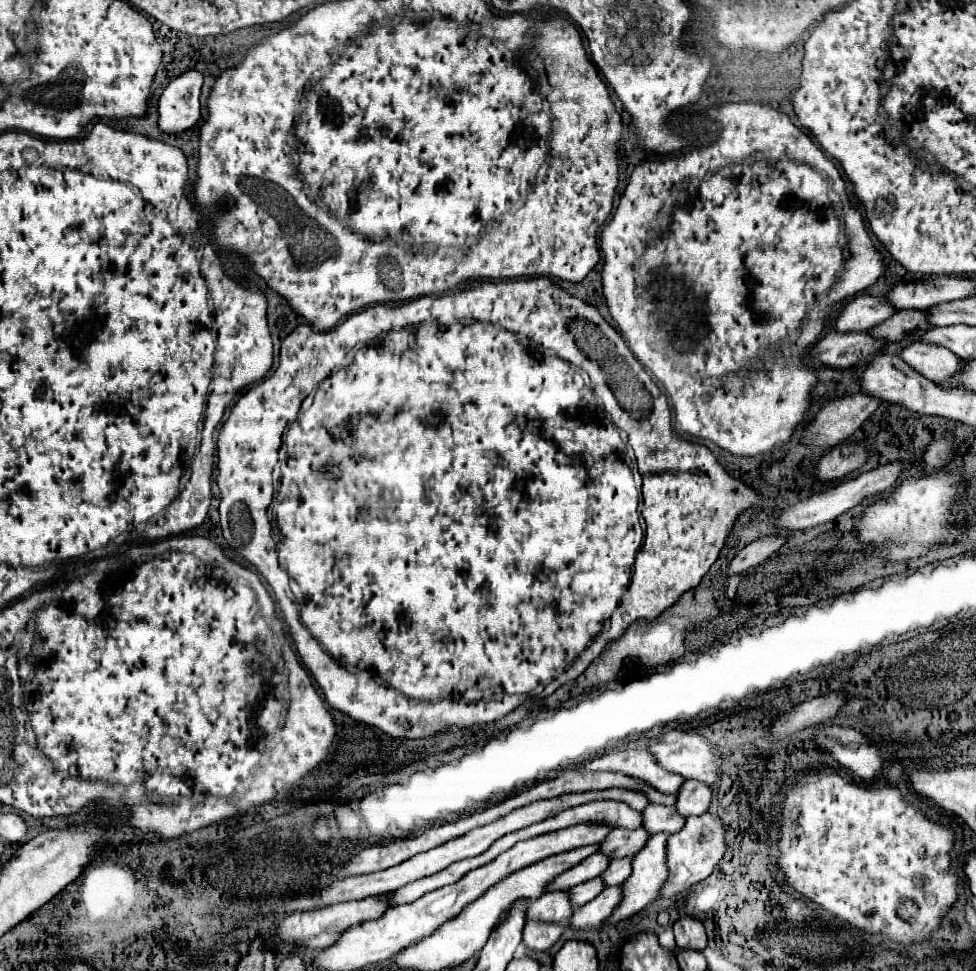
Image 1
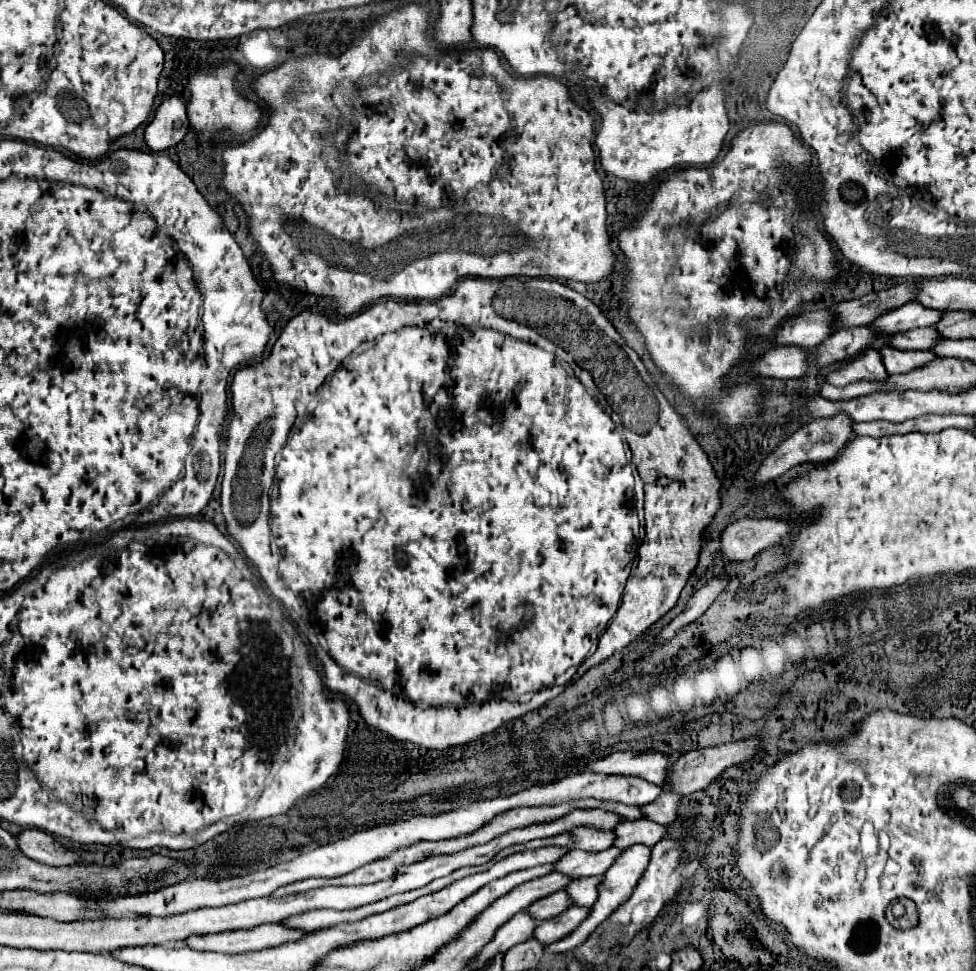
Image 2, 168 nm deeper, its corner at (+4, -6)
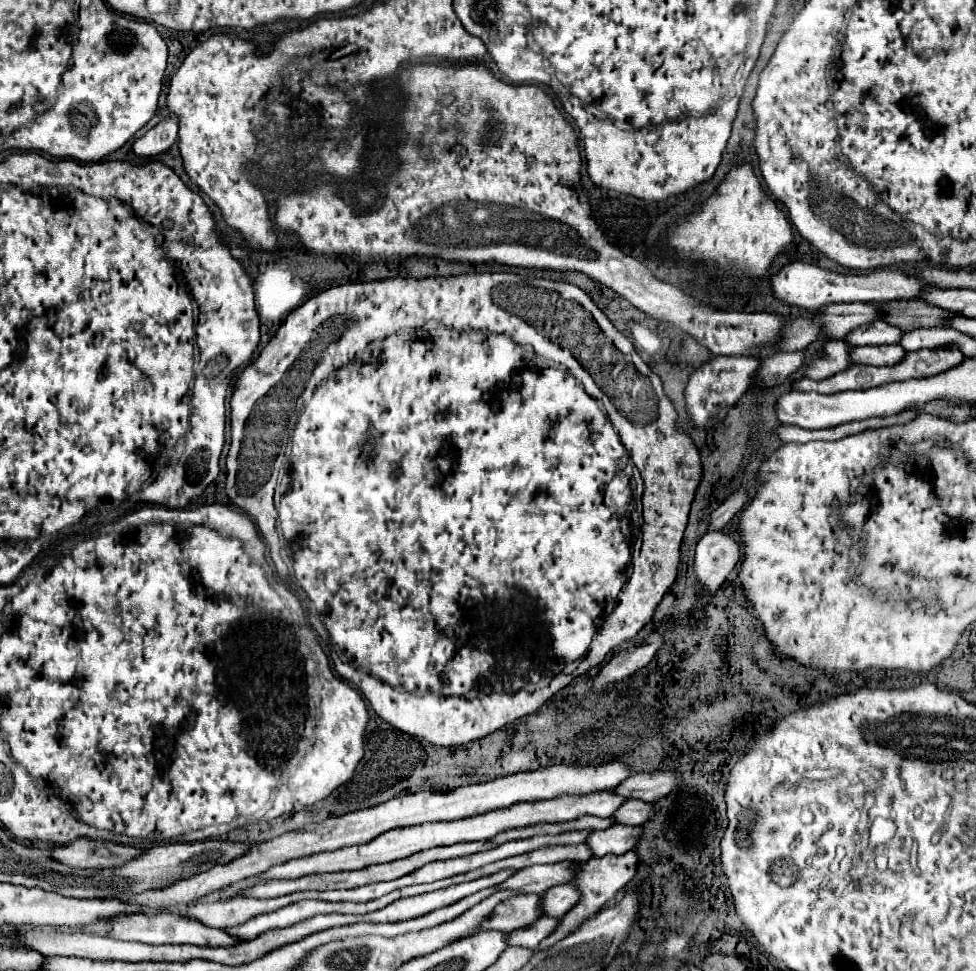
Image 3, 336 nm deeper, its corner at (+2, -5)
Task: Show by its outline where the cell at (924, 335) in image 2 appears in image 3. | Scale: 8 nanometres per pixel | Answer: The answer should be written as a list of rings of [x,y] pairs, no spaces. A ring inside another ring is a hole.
[[[876,321],[876,325],[868,325],[868,329],[856,329],[856,333],[850,333],[846,341],[854,347],[860,345],[894,345],[900,343],[904,331],[900,327],[894,327],[886,321]]]

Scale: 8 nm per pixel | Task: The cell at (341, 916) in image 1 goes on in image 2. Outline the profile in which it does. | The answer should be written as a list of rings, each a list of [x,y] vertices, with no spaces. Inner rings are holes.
[[[276,924],[276,926],[256,926],[254,930],[234,930],[230,934],[208,934],[208,936],[192,934],[192,938],[186,938],[184,944],[194,950],[242,954],[242,952],[254,952],[254,950],[264,950],[270,946],[294,942],[304,934],[306,932],[290,930]]]

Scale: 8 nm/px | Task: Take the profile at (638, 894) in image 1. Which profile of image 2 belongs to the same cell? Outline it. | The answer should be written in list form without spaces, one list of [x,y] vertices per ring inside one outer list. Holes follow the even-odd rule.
[[[636,844],[636,846],[626,848],[626,850],[618,856],[618,862],[614,862],[614,866],[610,866],[610,870],[606,870],[606,874],[602,876],[602,886],[598,886],[598,900],[596,900],[594,906],[590,908],[590,914],[584,918],[584,922],[582,922],[576,930],[572,930],[566,938],[562,938],[562,940],[558,940],[558,942],[554,942],[554,944],[548,944],[548,946],[546,946],[546,952],[550,952],[550,954],[560,954],[560,952],[568,952],[568,950],[574,950],[576,946],[580,946],[580,944],[592,934],[592,930],[594,930],[598,924],[602,924],[602,922],[610,916],[610,912],[614,912],[614,908],[616,908],[618,904],[622,904],[622,902],[626,902],[626,900],[630,898],[636,882],[642,878],[644,870],[646,870],[646,866],[648,866],[648,860],[650,860],[650,848],[646,848],[646,846],[642,846],[642,844]]]

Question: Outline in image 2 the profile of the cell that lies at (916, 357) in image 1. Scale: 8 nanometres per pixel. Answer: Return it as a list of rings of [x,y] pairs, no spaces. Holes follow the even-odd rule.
[[[882,346],[878,352],[882,354],[882,362],[888,374],[910,372],[914,368],[920,368],[922,364],[928,364],[934,358],[934,354],[926,350],[896,350],[892,346]]]

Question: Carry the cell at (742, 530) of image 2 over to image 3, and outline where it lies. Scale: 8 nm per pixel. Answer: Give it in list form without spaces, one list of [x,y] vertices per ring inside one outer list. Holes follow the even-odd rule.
[[[706,533],[696,547],[696,577],[704,589],[714,593],[730,575],[740,559],[740,543],[728,533]]]

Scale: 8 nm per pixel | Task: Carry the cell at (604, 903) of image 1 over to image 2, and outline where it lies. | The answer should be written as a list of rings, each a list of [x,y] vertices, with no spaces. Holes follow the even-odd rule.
[[[570,906],[570,910],[564,910],[562,914],[540,922],[534,930],[534,938],[542,944],[552,944],[562,940],[564,936],[568,936],[586,916],[588,916],[590,908],[578,908],[578,906]]]

